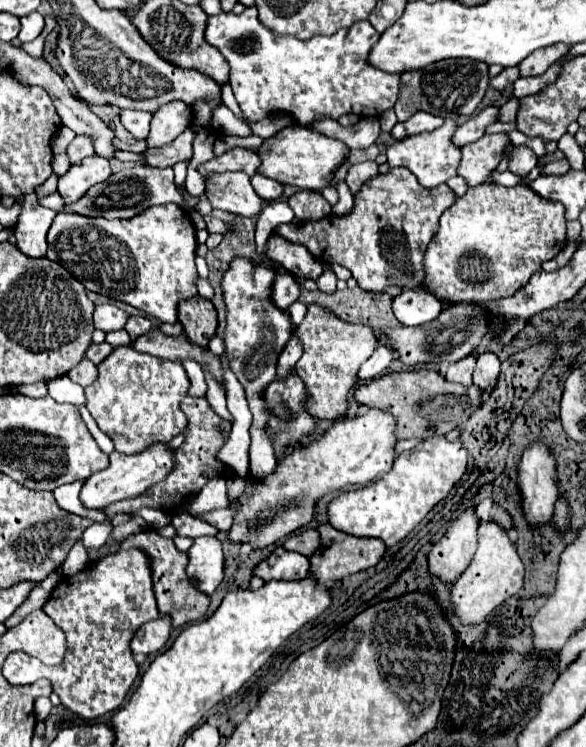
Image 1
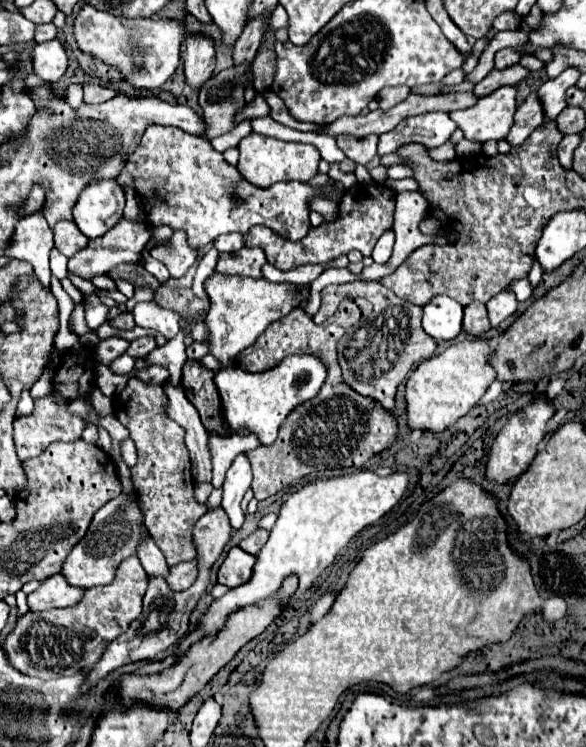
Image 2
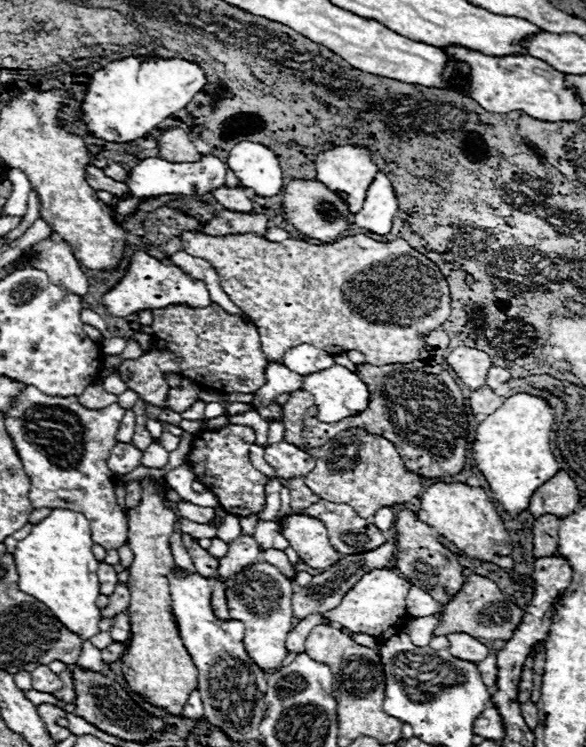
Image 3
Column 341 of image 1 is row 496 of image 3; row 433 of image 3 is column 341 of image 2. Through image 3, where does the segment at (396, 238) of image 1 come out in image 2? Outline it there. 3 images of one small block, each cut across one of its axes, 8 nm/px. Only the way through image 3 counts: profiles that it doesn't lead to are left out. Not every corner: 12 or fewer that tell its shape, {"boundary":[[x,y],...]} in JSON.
{"boundary":[[356,184],[334,222],[300,242],[254,226],[246,246],[272,266],[328,264],[360,250],[372,254],[392,228],[394,192]]}

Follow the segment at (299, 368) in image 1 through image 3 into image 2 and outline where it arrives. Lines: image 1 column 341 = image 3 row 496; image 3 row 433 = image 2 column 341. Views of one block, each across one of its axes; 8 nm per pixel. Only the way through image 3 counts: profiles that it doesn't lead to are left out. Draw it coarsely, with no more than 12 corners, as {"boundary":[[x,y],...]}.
{"boundary":[[354,280],[322,290],[314,322],[346,296],[374,306],[338,344],[344,382],[392,410],[436,342],[422,308]]}

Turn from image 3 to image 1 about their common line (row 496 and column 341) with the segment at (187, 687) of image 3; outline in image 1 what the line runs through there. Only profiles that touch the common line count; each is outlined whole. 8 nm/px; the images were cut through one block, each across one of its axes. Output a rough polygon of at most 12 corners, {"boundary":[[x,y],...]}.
{"boundary":[[292,124],[264,140],[258,172],[322,190],[350,148]]}

